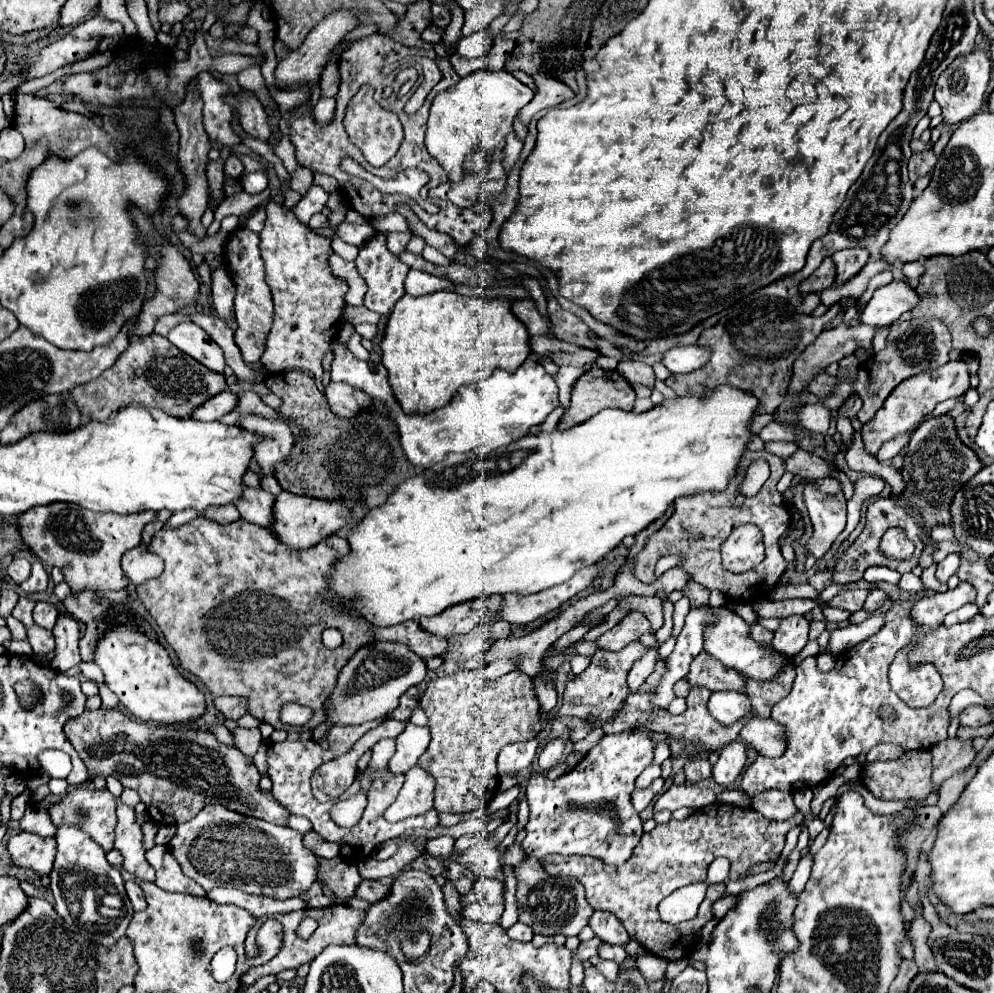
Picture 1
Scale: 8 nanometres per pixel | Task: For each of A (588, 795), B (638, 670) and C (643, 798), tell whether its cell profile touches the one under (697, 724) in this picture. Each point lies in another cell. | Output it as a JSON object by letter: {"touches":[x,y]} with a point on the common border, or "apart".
{"A":{"touches":[630,730]},"B":{"touches":[647,677]},"C":"apart"}

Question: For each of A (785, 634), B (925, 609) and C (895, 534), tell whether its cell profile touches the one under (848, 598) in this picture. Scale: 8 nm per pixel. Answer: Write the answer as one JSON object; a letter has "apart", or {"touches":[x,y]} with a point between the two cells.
{"A":"apart","B":"apart","C":"apart"}

